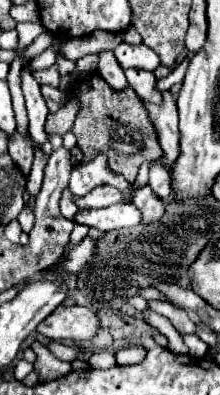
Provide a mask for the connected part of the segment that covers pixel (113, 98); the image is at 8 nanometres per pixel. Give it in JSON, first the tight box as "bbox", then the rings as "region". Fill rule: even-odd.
{"bbox":[68,72,162,184],"region":[[[94,72],[90,78],[76,80],[68,92],[80,102],[80,110],[76,114],[72,132],[78,138],[82,164],[88,164],[98,154],[104,154],[108,158],[110,170],[116,174],[122,174],[132,184],[136,180],[138,168],[144,162],[152,162],[162,156],[162,148],[150,124],[146,106],[130,86],[116,92],[114,88],[108,86],[106,80],[102,80]]]}

